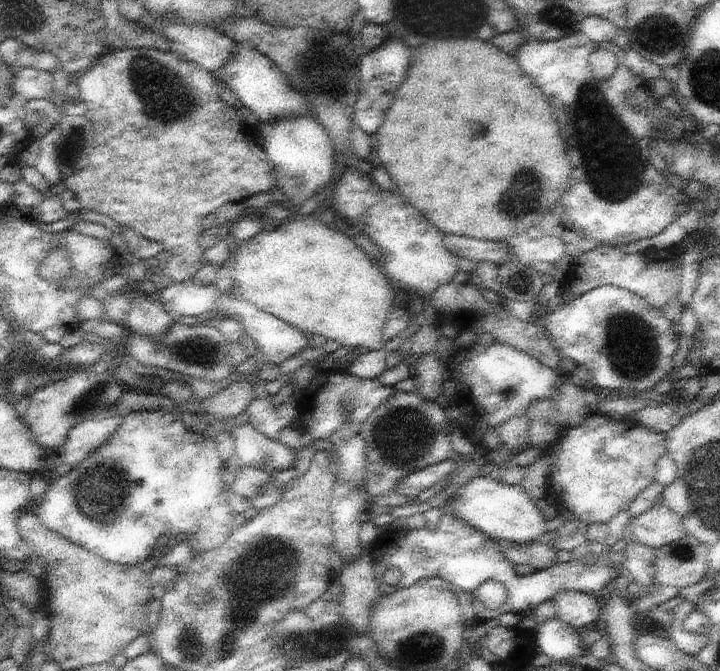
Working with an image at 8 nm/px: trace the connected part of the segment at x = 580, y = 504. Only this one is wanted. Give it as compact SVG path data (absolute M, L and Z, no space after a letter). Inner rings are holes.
M593 411L580 426L572 426L560 436L555 456L550 456L548 483L544 502L557 500L561 511L570 510L576 520L590 526L596 523L609 523L619 512L628 510L630 504L650 488L655 480L657 461L668 452L668 436L664 432L654 432L642 426L633 416L616 420L598 415Z

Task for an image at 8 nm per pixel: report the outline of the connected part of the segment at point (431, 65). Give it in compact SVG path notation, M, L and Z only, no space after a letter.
M452 37L448 40L428 40L418 48L420 56L414 58L408 71L406 80L400 85L396 98L378 129L378 154L382 166L388 171L392 180L396 182L399 190L406 200L417 208L440 232L456 236L474 237L487 241L508 240L510 236L524 234L532 226L538 227L540 221L549 211L559 210L558 202L570 186L572 166L568 162L564 138L561 127L552 108L552 102L536 86L535 80L522 70L518 60L505 53L490 41L476 37Z

